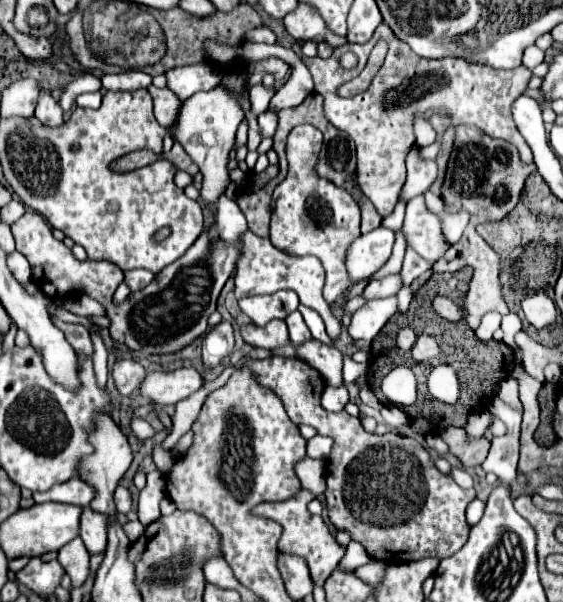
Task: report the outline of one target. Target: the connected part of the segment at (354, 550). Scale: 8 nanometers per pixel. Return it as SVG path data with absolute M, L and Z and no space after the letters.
M350 541L350 545L346 547L346 555L342 557L340 565L344 569L358 569L358 567L365 565L371 561L371 557L358 541Z

